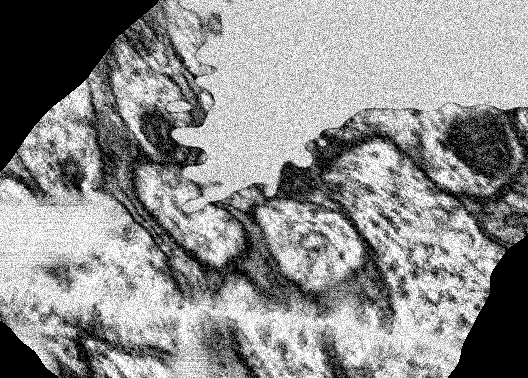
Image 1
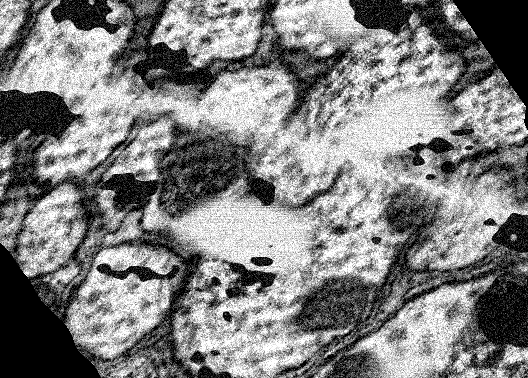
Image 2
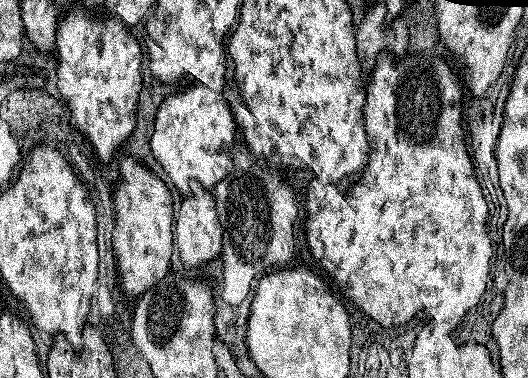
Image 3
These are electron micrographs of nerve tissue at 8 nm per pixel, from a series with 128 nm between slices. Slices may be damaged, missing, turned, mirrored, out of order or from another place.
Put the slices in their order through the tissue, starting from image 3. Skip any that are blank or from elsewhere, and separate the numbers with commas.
3, 1, 2

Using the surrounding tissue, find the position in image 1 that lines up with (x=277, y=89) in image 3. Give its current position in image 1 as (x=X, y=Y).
(x=408, y=257)

